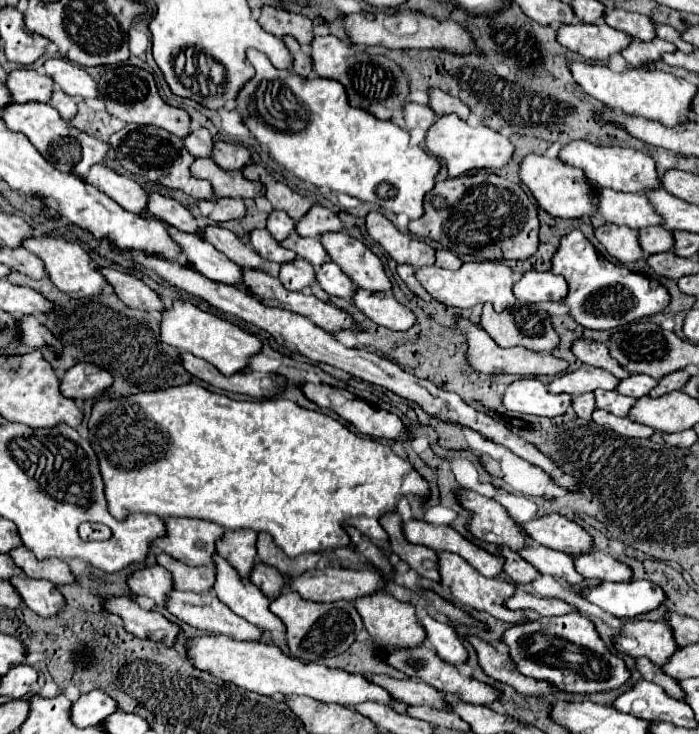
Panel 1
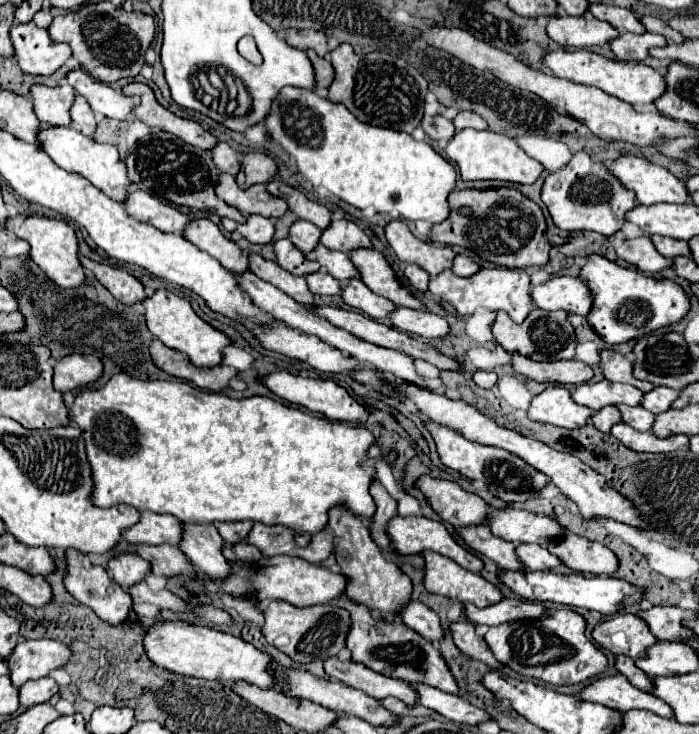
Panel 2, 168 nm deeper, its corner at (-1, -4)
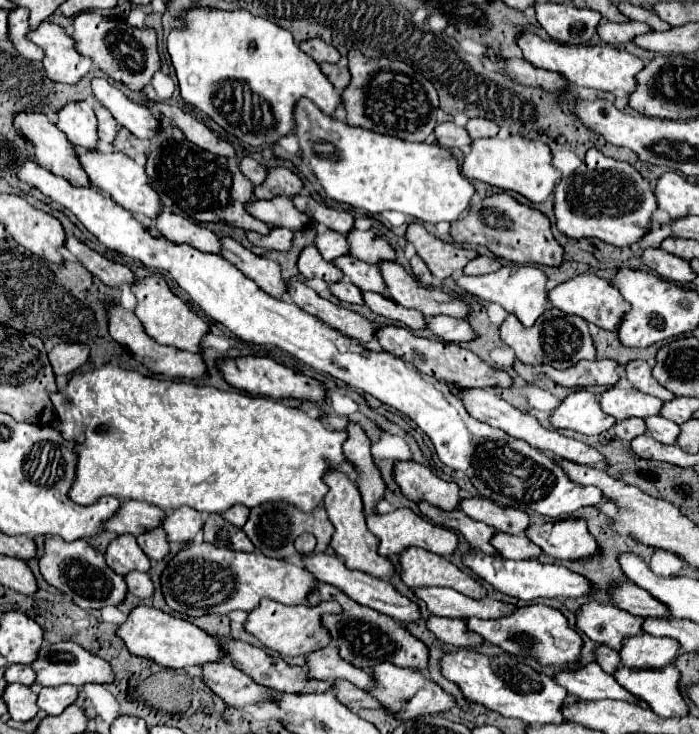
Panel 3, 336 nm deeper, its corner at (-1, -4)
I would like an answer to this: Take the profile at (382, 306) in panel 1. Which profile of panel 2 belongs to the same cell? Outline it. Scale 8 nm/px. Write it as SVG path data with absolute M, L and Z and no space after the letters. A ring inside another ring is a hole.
M397 307L389 315L389 321L399 331L425 337L425 339L441 339L451 331L449 323L443 317L433 315L429 311L417 311L417 309L405 309L405 307Z

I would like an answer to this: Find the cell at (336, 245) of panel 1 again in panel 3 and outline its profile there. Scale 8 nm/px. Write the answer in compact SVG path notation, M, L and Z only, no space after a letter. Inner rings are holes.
M379 261L377 265L383 275L387 295L395 303L409 309L417 309L423 315L465 317L469 313L469 307L463 301L457 301L439 289L423 287L395 261Z

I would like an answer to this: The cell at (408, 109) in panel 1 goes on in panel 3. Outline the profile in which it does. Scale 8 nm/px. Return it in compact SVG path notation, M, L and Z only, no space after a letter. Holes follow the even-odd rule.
M447 121L447 123L439 123L435 127L435 137L437 137L437 143L443 145L443 147L457 147L457 149L469 149L469 143L471 143L471 137L469 133L465 131L465 127L457 127L455 123Z

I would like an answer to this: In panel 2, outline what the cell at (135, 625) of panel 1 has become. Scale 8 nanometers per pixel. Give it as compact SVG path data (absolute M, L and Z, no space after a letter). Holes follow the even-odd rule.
M65 551L65 563L67 563L67 577L65 577L65 587L67 591L83 605L91 607L103 621L113 623L113 625L123 625L125 621L133 621L133 599L131 595L119 587L109 575L107 569L101 565L89 565L83 567L83 557L85 553L81 551Z

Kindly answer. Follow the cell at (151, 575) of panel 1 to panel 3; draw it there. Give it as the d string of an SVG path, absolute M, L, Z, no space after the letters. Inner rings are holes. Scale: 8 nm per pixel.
M119 535L107 547L105 561L121 577L125 577L131 571L149 571L149 559L131 535Z

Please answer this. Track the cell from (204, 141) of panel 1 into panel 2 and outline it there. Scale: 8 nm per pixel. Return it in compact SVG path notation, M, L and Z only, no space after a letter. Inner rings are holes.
M219 141L219 143L215 145L215 149L211 151L211 155L213 155L213 161L217 163L217 167L219 167L221 171L225 171L225 173L229 173L229 175L233 175L233 177L239 173L239 169L241 169L239 153L233 151L227 143Z

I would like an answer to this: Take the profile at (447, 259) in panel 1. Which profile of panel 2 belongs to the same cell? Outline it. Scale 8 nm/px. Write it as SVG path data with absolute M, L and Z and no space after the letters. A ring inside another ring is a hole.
M457 255L453 261L453 273L459 277L471 277L481 269L481 265L477 265L475 261L471 261L467 255Z

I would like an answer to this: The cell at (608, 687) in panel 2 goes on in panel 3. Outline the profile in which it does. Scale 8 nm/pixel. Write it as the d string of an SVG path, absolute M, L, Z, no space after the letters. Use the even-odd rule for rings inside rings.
M589 663L577 671L561 671L557 683L569 691L569 695L579 697L581 701L599 701L599 699L621 699L627 703L641 703L635 695L625 691L611 675L607 675L597 663Z

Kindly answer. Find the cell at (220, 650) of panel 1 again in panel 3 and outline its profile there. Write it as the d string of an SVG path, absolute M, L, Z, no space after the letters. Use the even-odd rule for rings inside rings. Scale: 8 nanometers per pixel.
M145 605L135 607L129 613L127 621L117 629L117 635L125 641L127 649L133 655L147 657L147 659L155 661L157 665L169 667L169 669L183 669L183 667L191 667L191 665L201 667L205 663L217 663L227 657L227 653L219 645L217 637L205 633L203 629L199 629L197 625L193 625L187 619L173 617L155 607L145 607Z

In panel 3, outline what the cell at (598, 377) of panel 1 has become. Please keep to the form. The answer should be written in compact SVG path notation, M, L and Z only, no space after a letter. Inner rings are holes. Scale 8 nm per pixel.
M617 383L599 395L599 405L603 411L607 411L607 415L619 421L625 417L657 415L663 401L647 393L641 393L639 389L627 383Z

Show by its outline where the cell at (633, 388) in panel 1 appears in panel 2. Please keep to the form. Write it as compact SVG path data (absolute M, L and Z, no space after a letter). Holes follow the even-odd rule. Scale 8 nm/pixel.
M655 387L653 391L645 393L643 397L643 407L651 413L663 413L667 409L671 409L671 403L679 399L679 391L669 389L669 387Z

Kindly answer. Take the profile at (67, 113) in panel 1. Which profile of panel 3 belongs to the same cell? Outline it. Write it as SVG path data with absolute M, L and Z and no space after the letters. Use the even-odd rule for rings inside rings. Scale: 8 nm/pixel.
M95 101L93 109L95 109L95 115L97 115L97 135L99 135L99 141L109 145L115 139L119 125L115 123L113 115L99 101Z

